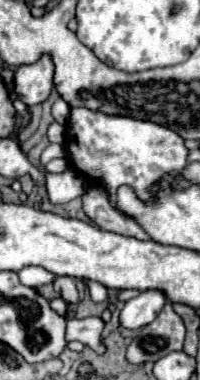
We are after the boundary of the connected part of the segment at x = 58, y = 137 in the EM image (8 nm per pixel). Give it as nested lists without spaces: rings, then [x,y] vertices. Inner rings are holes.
[[[53,121],[47,129],[47,137],[51,143],[63,143],[65,141],[65,126]]]

